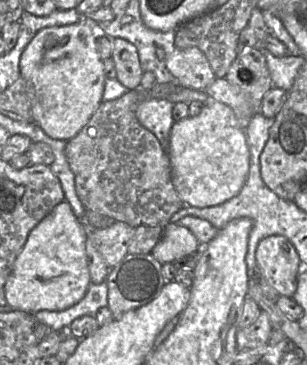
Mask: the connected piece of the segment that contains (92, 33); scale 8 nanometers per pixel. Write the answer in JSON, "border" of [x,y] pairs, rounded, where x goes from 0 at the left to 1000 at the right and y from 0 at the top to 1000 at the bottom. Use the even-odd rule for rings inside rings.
{"border":[[[264,47],[241,66],[147,74],[72,142],[65,208],[107,241],[104,334],[163,378],[225,386],[244,375],[336,279],[345,211],[313,134],[313,66]]]}

